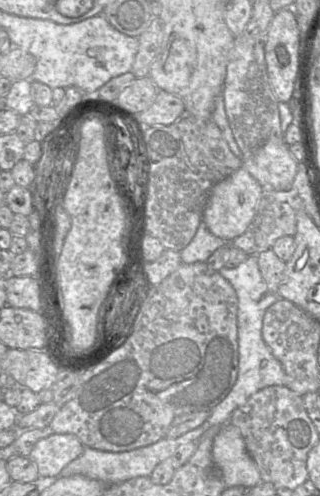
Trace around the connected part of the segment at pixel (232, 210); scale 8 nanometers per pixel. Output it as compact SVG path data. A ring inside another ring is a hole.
M241 166L212 187L202 221L214 236L231 242L251 228L261 194L261 185Z

